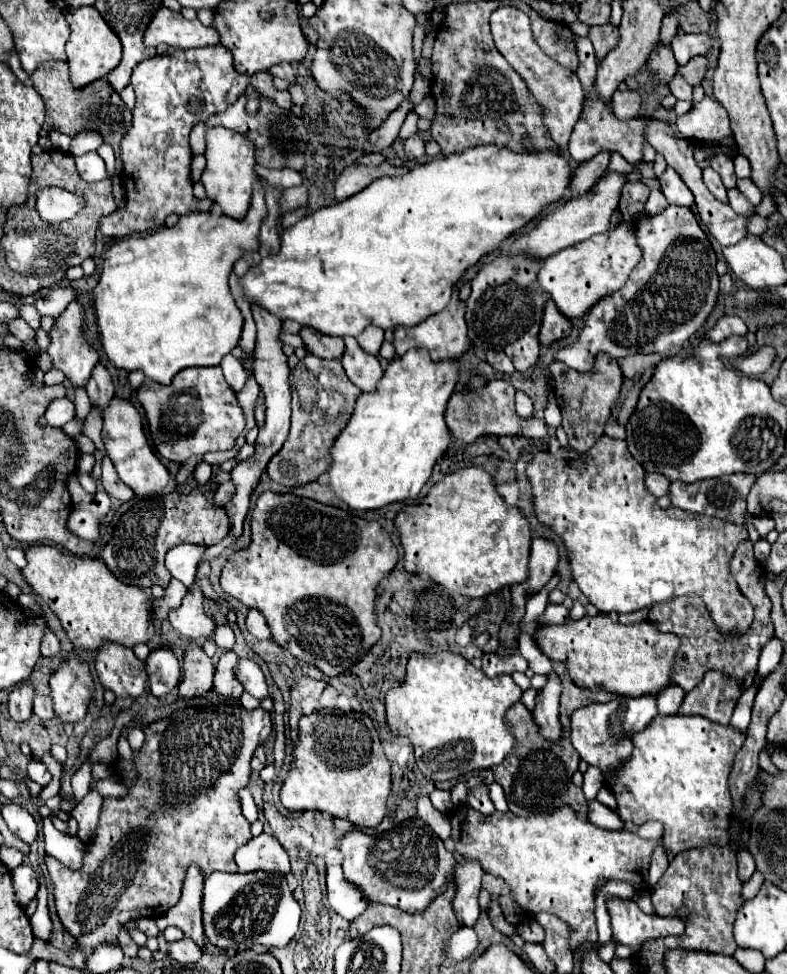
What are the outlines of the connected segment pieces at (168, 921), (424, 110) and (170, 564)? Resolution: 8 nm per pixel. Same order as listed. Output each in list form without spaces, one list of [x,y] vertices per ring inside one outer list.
[[[188,867],[186,879],[180,901],[176,907],[172,907],[166,915],[166,919],[156,919],[156,925],[160,931],[164,931],[168,925],[180,927],[186,937],[192,937],[200,947],[204,945],[204,931],[202,931],[202,911],[200,911],[200,901],[202,901],[202,871],[198,867]]]
[[[428,95],[428,97],[424,97],[418,105],[416,105],[416,109],[414,109],[420,117],[426,117],[426,119],[432,119],[434,117],[434,111],[436,111],[436,101]]]
[[[182,543],[180,547],[172,547],[172,551],[168,551],[166,567],[172,573],[172,577],[182,581],[186,587],[190,587],[194,581],[196,565],[198,565],[202,553],[204,553],[204,547]]]

